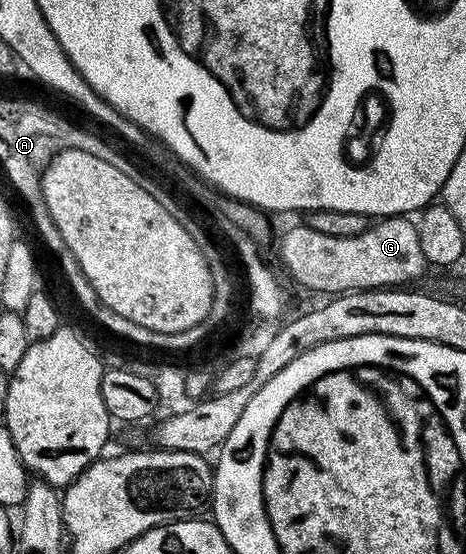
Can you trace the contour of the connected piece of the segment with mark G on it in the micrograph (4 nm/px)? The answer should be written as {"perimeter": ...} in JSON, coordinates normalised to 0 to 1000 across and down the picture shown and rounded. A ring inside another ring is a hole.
{"perimeter":[[[869,388],[820,394],[775,424],[751,430],[687,424],[642,403],[601,431],[599,471],[637,513],[676,529],[702,529],[693,532],[856,518],[888,509],[888,500],[921,486],[899,440],[895,403]]]}

